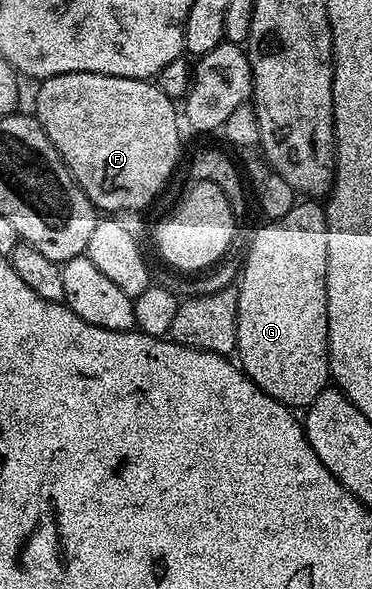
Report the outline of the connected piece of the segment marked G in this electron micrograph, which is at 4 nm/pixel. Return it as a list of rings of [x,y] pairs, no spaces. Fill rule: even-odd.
[[[302,199],[284,215],[275,221],[267,220],[254,233],[250,241],[250,250],[246,253],[246,266],[242,269],[242,282],[236,285],[238,290],[238,314],[236,315],[236,361],[243,373],[256,382],[266,394],[285,405],[291,411],[305,410],[311,405],[332,381],[330,376],[330,348],[328,347],[328,303],[326,302],[326,268],[328,267],[328,227],[325,208],[317,200]]]

